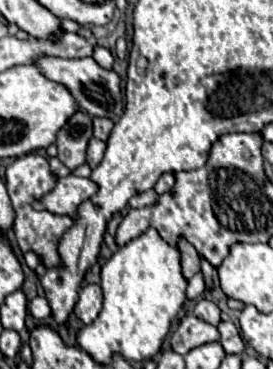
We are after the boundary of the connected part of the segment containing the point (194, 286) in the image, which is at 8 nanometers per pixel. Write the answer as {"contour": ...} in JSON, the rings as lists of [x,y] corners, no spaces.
{"contour":[[[196,273],[190,281],[188,281],[188,289],[186,289],[186,297],[192,301],[192,299],[200,299],[202,297],[202,291],[204,291],[204,277],[202,273]]]}

